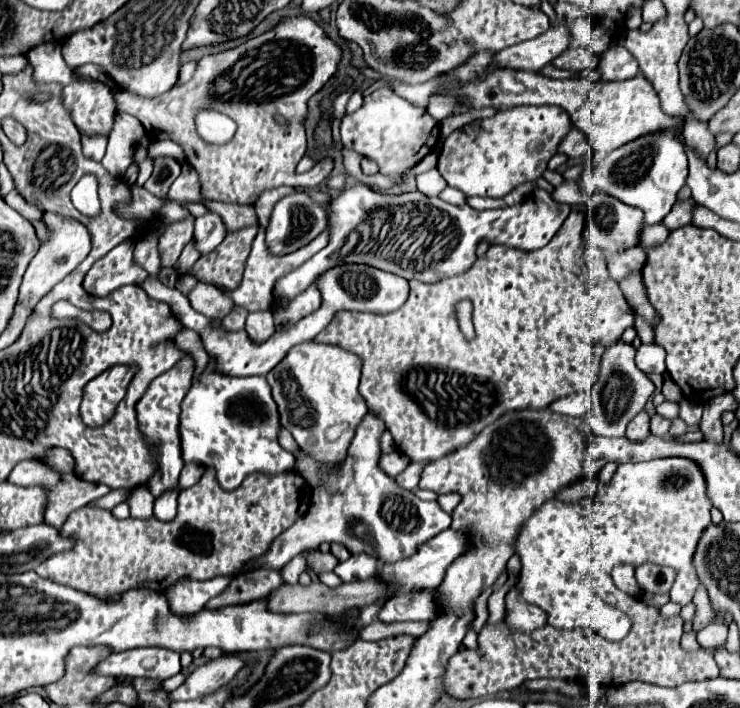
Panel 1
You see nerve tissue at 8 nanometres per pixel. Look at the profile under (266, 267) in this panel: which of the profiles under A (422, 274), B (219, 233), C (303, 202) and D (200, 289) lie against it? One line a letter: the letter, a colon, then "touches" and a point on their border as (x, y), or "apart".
A: touches (304, 262)
B: apart
C: touches (294, 250)
D: touches (227, 295)

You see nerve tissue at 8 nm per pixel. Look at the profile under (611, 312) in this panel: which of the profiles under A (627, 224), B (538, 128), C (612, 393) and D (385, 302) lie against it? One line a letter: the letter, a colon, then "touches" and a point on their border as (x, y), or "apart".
A: touches (583, 224)
B: apart
C: touches (587, 380)
D: touches (399, 307)

